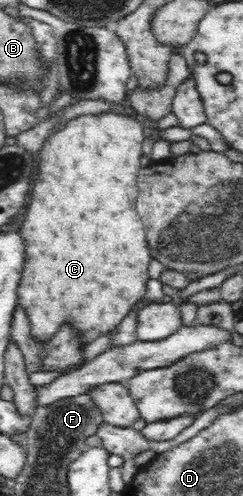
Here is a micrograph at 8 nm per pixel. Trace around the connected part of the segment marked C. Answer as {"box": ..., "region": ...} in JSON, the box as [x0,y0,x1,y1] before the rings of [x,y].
{"box":[18,115,152,345],"region":[[[94,115],[79,116],[79,119],[72,119],[67,123],[63,129],[55,132],[51,139],[45,140],[45,147],[38,151],[38,165],[39,177],[33,183],[33,191],[31,191],[31,201],[25,219],[21,223],[21,234],[23,234],[24,245],[24,265],[22,269],[22,277],[18,285],[18,305],[23,309],[23,312],[29,319],[31,340],[39,345],[47,345],[51,341],[51,337],[56,337],[59,329],[65,325],[73,326],[78,329],[78,333],[83,335],[83,345],[93,344],[97,339],[112,332],[119,326],[122,320],[132,310],[140,300],[146,297],[146,286],[149,281],[149,263],[152,261],[145,243],[145,227],[135,211],[135,199],[137,199],[138,181],[137,179],[139,166],[139,156],[141,155],[141,141],[144,137],[140,121],[133,121],[131,116],[123,117],[123,115]]]}

